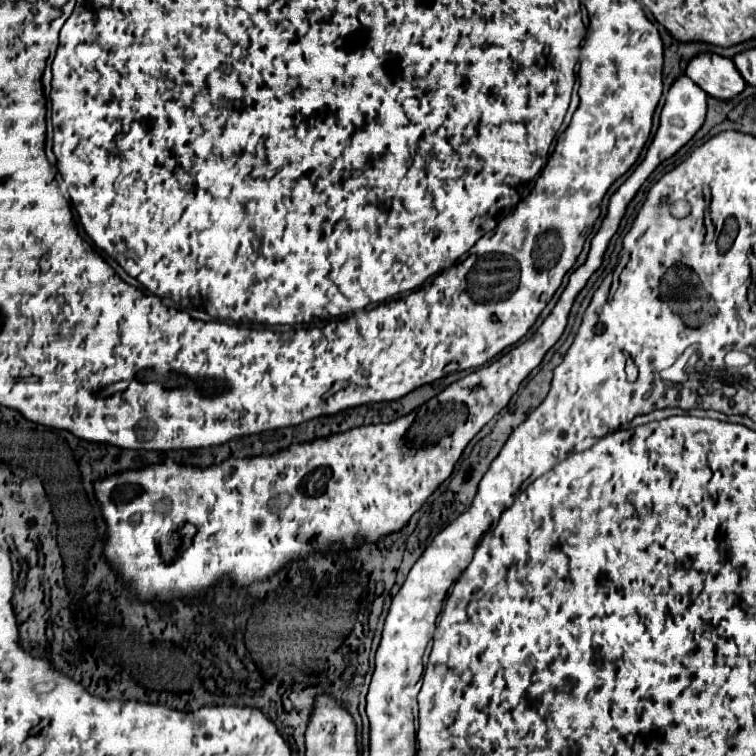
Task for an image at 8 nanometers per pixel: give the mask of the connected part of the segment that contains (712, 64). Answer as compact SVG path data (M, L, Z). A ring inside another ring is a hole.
M719 54L693 56L685 74L709 96L719 100L729 100L745 88L745 80L739 76L733 60Z

